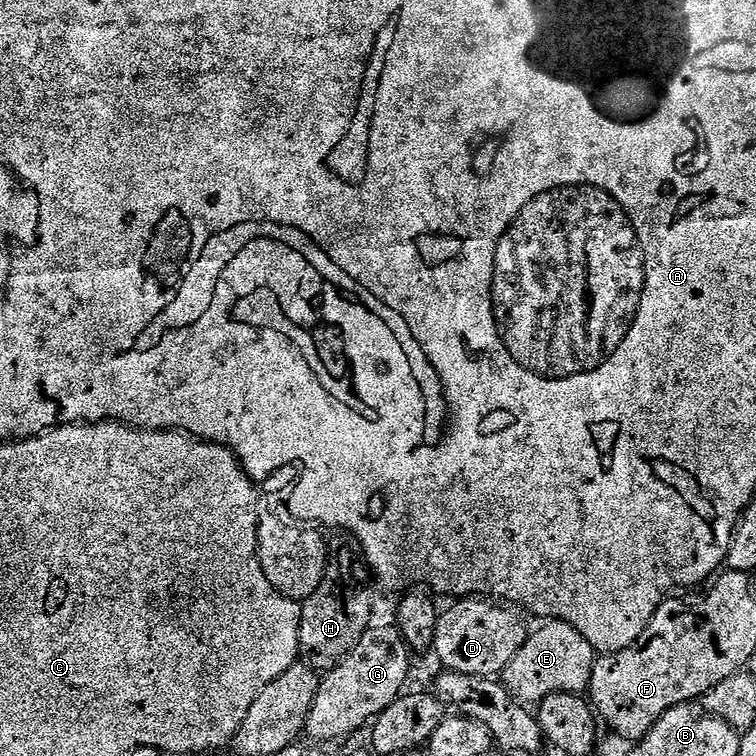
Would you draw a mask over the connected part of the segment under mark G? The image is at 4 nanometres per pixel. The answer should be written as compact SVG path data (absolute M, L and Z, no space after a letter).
M395 626L369 628L351 654L321 679L314 706L308 715L307 735L312 735L316 742L344 740L364 723L365 727L375 720L405 691L404 683L408 680L412 659L413 653Z

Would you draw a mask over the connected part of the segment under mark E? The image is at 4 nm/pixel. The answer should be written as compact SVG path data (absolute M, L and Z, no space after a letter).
M560 620L541 623L541 628L531 633L528 641L514 654L510 666L502 673L502 683L517 700L536 706L555 692L587 693L590 674L596 665L598 653L574 630L574 626Z

